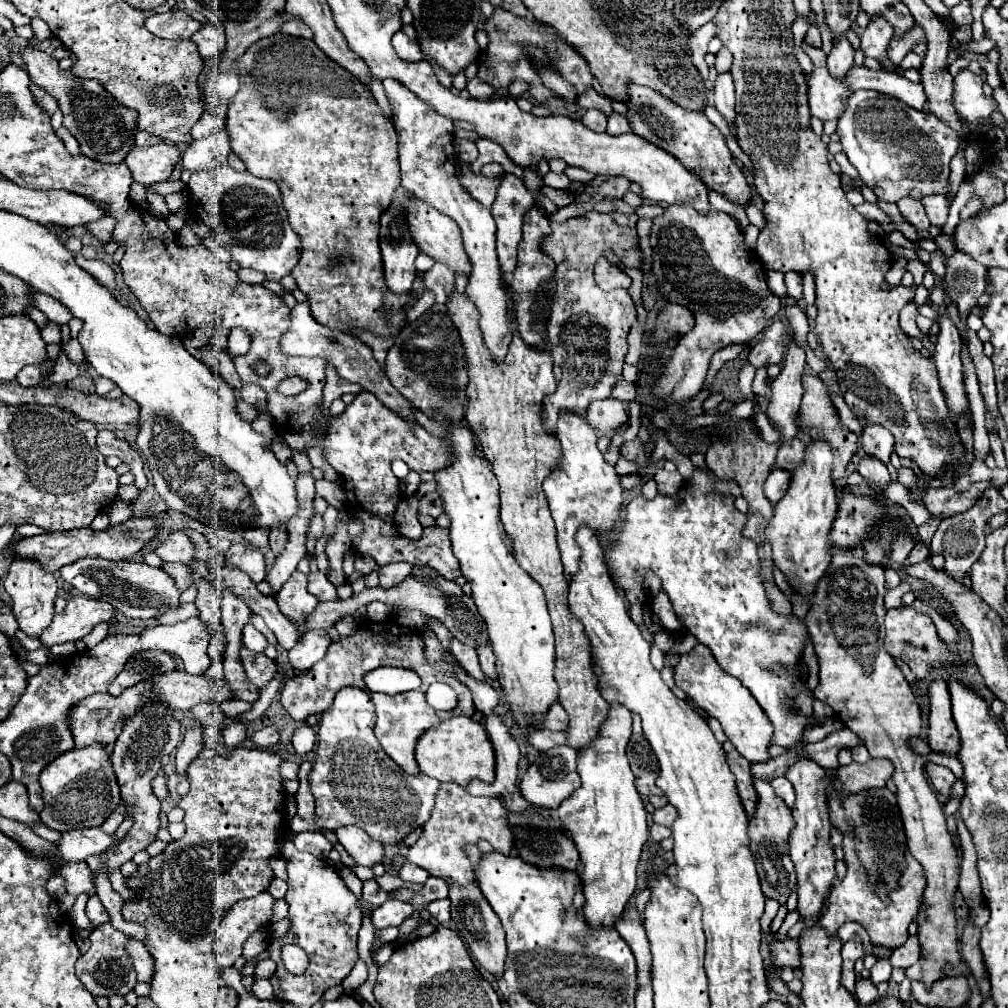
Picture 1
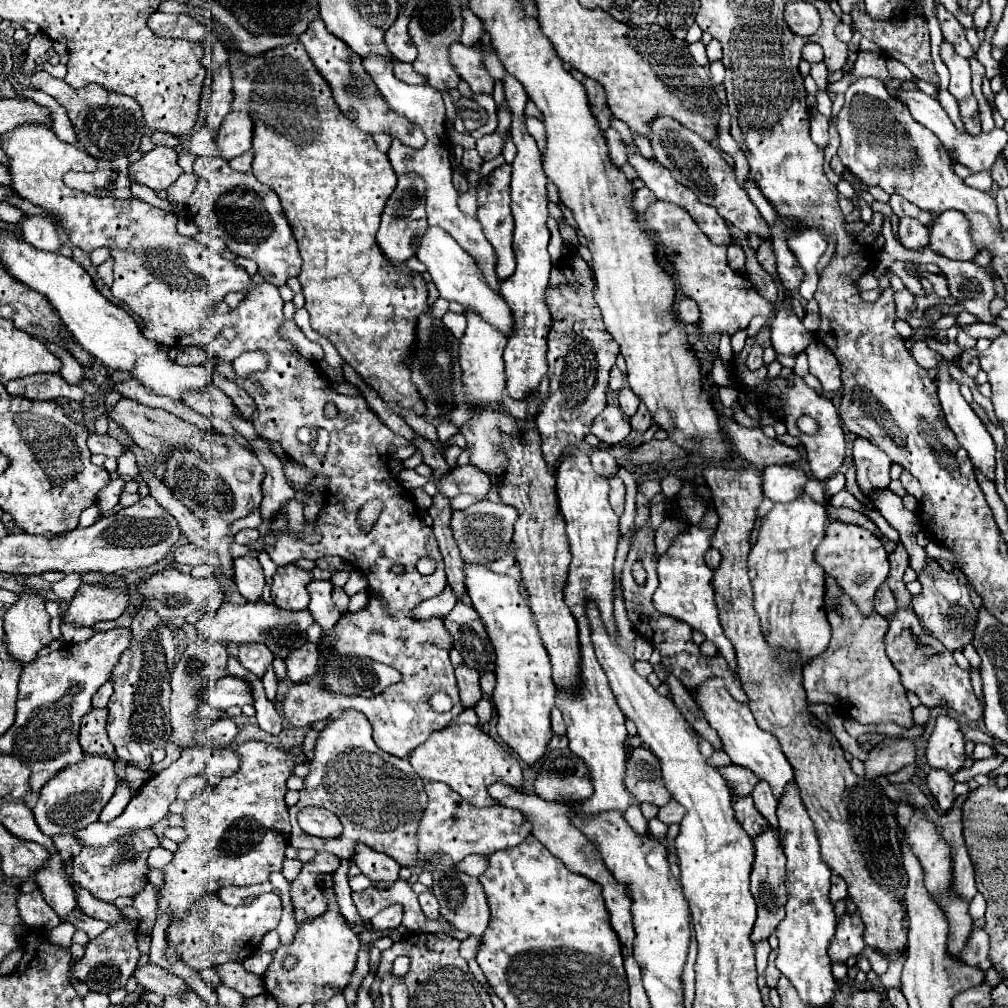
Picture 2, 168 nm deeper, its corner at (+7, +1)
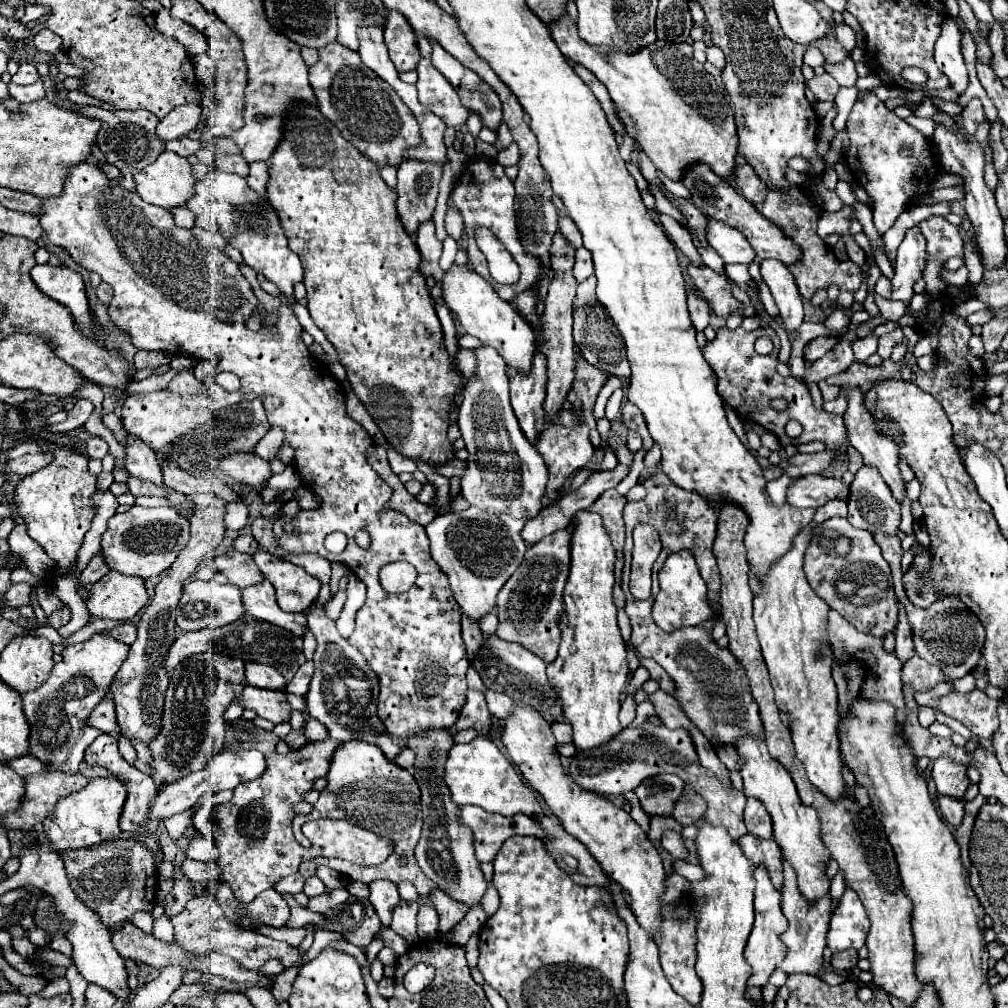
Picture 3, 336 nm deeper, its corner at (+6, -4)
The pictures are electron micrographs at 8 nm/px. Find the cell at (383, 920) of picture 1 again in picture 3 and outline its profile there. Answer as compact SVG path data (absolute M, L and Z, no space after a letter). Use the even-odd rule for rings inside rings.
M399 901L399 905L393 911L393 921L391 921L391 929L395 933L399 933L401 937L407 939L409 945L417 943L417 903L409 903L409 901Z

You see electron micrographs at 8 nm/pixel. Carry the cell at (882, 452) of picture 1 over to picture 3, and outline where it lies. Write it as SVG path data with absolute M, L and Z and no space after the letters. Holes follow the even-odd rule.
M861 467L851 483L851 493L847 499L849 523L857 529L871 533L897 535L901 513L899 505L893 501L889 487L881 481L877 469Z

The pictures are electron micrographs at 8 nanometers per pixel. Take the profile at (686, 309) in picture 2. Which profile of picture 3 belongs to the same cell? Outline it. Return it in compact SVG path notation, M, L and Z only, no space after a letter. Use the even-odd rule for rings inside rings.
M689 293L687 301L689 301L689 313L691 313L691 321L693 321L695 329L703 331L709 325L709 317L711 317L711 309L709 309L707 301L703 297L699 297L697 293Z

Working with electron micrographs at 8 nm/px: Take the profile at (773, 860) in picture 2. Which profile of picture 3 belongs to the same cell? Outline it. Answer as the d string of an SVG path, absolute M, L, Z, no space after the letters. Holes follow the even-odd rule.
M757 867L755 869L755 925L751 929L751 935L745 947L745 959L753 969L753 975L749 979L749 999L759 1001L759 1005L763 1005L761 989L767 985L771 973L787 955L787 945L781 941L781 933L785 933L785 927L787 927L787 921L781 911L781 893L773 889L773 883L769 881L765 867Z

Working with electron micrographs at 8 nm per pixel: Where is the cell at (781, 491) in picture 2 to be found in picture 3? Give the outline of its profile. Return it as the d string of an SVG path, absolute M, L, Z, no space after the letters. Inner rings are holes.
M807 475L797 479L787 489L787 501L793 507L821 507L831 499L845 501L849 497L849 485L843 483L841 477L823 477L823 475Z

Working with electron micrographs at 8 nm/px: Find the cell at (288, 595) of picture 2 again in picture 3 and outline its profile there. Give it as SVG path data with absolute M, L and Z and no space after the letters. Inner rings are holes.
M257 551L253 555L259 571L271 581L277 591L277 603L287 613L307 611L309 605L317 599L321 583L303 567L297 567L289 561L279 561L267 551Z

